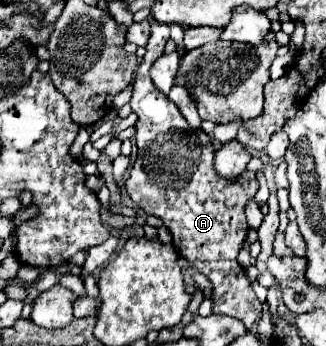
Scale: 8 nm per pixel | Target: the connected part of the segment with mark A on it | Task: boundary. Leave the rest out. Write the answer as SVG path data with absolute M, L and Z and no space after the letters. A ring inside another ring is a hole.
M152 17L148 21L152 25L152 33L146 45L146 55L134 77L134 93L130 99L130 107L138 115L138 157L126 181L126 191L148 215L156 215L164 221L172 233L172 245L176 251L212 281L214 313L232 315L244 321L250 329L262 313L262 303L254 295L246 271L236 257L248 233L244 207L246 201L258 191L258 179L250 171L244 171L236 183L230 179L220 179L212 165L212 139L202 129L188 127L180 111L176 111L176 105L166 99L162 91L156 91L156 85L150 79L150 65L164 51L164 43L170 37L170 27L156 23ZM182 179L186 181L186 187L180 189L176 181Z

